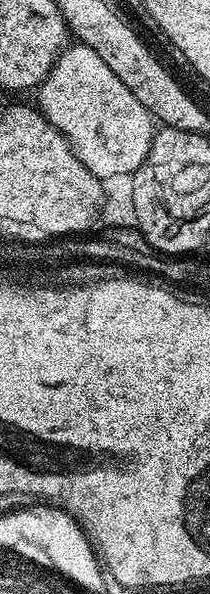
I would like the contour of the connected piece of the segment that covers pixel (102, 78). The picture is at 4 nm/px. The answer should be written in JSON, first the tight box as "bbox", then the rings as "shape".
{"bbox":[36,45,155,182],"shape":[[[67,45],[36,95],[38,110],[67,137],[75,156],[102,182],[113,175],[135,173],[148,156],[155,121],[130,88],[86,45]]]}

